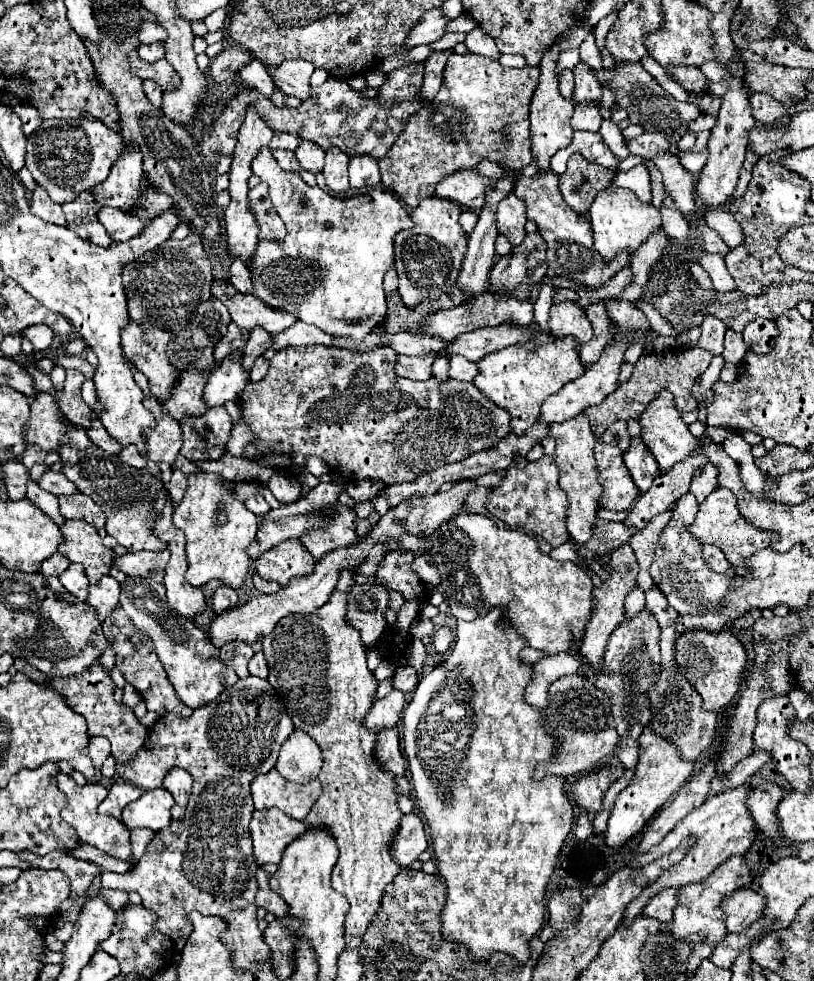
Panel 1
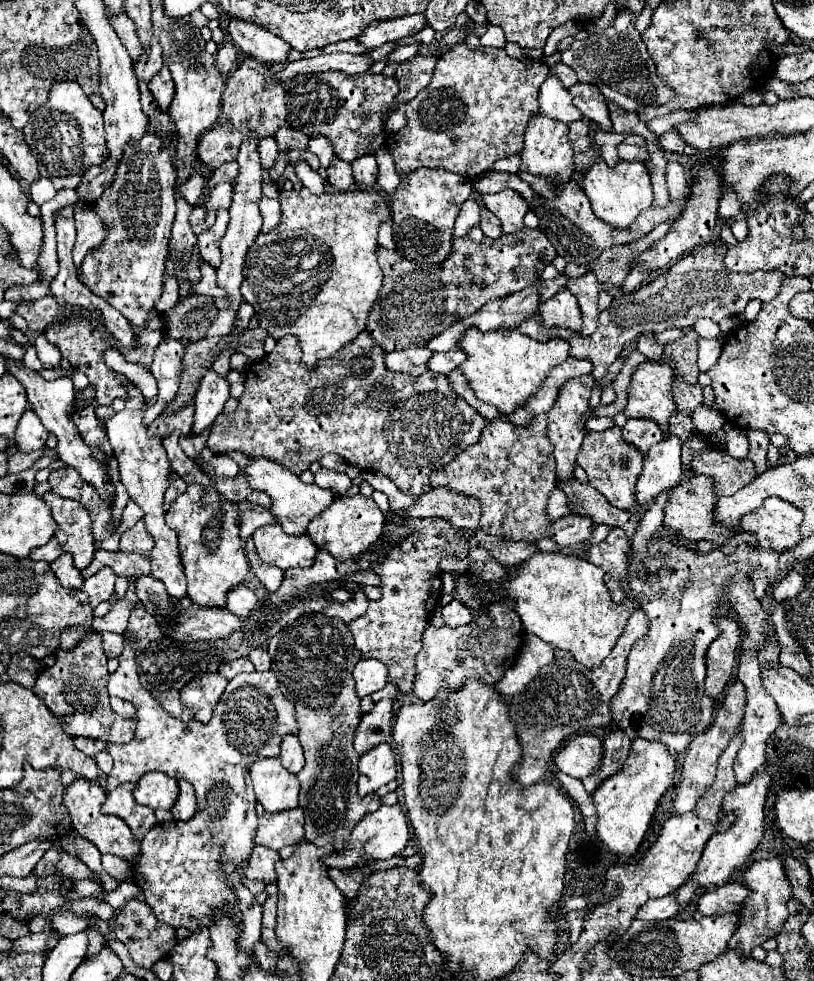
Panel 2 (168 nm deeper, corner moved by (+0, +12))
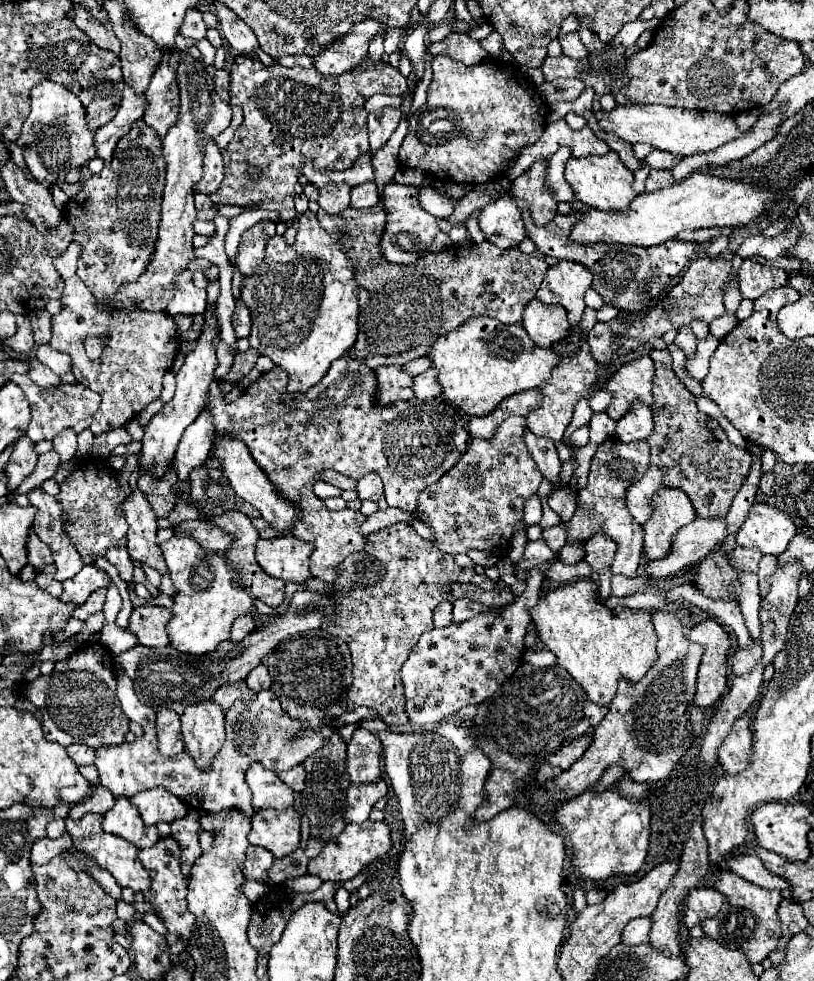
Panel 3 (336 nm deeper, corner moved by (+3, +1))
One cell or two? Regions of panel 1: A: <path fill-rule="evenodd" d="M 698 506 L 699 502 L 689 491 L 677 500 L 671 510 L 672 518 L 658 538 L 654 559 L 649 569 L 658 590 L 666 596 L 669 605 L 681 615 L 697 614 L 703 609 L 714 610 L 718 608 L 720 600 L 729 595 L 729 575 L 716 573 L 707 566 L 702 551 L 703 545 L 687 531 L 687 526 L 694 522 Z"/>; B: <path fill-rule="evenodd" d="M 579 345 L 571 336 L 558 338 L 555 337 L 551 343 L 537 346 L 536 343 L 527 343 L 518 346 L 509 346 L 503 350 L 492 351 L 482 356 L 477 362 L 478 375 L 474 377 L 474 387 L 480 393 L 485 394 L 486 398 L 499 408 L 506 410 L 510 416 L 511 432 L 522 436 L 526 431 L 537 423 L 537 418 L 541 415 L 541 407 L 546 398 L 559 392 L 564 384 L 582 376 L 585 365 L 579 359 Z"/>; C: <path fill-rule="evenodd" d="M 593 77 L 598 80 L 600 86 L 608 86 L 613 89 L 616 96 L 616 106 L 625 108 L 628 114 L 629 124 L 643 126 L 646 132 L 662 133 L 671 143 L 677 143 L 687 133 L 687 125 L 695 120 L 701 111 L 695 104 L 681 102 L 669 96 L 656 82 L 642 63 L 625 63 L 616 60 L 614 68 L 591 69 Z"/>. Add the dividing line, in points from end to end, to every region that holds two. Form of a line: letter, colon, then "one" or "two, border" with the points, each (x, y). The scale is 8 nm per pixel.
A: one
B: one
C: one

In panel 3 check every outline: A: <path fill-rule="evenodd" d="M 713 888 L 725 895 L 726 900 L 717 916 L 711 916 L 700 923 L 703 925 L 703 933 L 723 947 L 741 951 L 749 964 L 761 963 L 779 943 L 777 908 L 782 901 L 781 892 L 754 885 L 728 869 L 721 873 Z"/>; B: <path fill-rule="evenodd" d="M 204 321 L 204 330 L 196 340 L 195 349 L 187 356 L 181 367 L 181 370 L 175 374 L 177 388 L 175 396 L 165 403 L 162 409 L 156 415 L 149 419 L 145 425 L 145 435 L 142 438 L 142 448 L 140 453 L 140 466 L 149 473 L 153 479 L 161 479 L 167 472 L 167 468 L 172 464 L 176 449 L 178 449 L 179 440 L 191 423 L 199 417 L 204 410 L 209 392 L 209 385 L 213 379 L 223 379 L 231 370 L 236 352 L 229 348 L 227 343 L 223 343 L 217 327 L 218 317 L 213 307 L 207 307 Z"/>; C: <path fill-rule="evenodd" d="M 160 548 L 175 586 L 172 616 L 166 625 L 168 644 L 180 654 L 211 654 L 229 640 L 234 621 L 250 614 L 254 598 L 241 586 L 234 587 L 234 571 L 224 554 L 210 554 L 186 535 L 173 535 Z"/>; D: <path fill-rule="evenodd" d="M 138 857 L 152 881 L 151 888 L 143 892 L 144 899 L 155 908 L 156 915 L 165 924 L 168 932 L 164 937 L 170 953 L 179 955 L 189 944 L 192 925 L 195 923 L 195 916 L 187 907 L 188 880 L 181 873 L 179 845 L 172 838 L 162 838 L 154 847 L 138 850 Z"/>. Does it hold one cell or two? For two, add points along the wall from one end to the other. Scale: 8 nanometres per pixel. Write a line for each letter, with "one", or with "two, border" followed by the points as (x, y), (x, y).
A: one
B: two, border (217, 334), (212, 339), (216, 359), (216, 367), (213, 372), (214, 378)
C: one
D: one

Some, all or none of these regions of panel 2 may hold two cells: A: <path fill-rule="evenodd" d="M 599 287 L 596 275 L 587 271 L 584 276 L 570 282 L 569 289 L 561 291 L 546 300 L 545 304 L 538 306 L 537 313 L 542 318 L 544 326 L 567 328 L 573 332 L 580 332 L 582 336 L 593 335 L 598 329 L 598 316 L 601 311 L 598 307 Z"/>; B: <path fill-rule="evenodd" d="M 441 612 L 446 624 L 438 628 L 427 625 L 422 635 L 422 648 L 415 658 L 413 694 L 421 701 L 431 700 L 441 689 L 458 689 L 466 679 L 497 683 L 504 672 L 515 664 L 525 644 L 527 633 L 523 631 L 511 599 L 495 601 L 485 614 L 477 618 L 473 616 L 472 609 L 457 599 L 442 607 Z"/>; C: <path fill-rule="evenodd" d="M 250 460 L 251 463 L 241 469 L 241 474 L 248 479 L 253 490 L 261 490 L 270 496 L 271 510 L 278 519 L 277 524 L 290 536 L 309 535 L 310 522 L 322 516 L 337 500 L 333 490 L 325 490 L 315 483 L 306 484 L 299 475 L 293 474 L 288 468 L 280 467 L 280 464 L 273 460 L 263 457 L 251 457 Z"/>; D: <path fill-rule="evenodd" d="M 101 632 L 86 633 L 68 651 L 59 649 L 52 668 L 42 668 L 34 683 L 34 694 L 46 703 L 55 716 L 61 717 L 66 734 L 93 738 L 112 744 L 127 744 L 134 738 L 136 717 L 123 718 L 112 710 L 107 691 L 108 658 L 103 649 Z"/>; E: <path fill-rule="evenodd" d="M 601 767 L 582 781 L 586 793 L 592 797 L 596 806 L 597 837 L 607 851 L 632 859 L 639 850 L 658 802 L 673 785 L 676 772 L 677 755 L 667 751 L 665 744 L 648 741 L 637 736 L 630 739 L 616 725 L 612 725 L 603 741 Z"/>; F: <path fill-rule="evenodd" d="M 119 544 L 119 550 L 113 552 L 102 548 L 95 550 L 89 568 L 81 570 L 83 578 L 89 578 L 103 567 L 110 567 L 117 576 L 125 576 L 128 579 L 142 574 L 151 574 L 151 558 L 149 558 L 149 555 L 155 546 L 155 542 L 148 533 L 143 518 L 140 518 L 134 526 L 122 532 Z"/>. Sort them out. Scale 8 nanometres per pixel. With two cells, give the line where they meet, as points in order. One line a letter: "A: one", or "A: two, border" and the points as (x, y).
A: two, border (569, 289), (577, 300), (581, 311), (582, 322), (580, 331)
B: two, border (475, 618), (468, 623), (455, 627), (445, 625)
C: one
D: one
E: two, border (632, 739), (629, 756), (619, 770), (606, 779), (593, 792), (592, 796)
F: two, border (119, 549), (137, 551), (148, 555)

